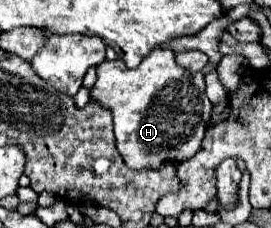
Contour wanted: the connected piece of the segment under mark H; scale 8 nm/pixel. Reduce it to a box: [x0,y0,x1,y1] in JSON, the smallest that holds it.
[90,49,212,169]

